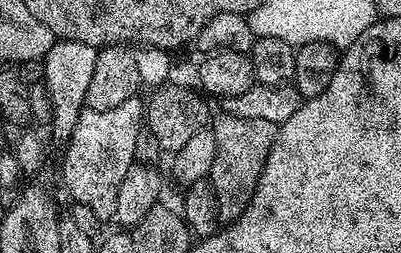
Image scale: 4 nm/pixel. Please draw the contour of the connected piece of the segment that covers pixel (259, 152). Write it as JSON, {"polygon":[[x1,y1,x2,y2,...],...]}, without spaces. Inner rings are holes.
{"polygon":[[226,113,220,117,214,117,211,122,217,155,207,180,215,188,215,200,219,204,222,223,228,224,245,211,247,204,251,204,251,196,255,196,263,164,267,164,267,156,275,144,278,123,271,120,249,120]]}

